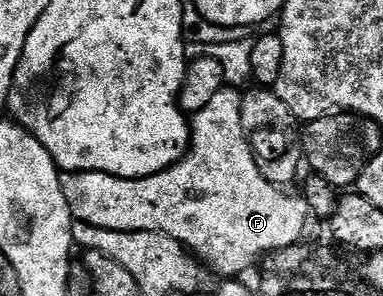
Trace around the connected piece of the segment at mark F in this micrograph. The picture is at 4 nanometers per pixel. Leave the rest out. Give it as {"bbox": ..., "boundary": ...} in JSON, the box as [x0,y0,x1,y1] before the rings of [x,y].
{"bbox":[61,88,311,280],"boundary":[[[232,88],[215,92],[215,97],[212,98],[211,104],[207,104],[207,108],[203,108],[197,114],[192,115],[189,151],[174,166],[167,168],[163,172],[152,174],[146,178],[116,178],[113,174],[100,174],[94,170],[62,173],[61,187],[63,188],[63,196],[67,196],[69,211],[73,213],[74,219],[91,224],[95,228],[107,228],[108,230],[158,230],[163,232],[167,236],[182,242],[208,269],[210,266],[218,274],[218,279],[221,280],[236,279],[238,276],[241,276],[244,270],[251,269],[256,262],[258,265],[259,260],[264,259],[266,254],[274,254],[276,250],[298,245],[302,241],[301,233],[304,232],[305,225],[311,222],[309,206],[300,193],[289,194],[293,192],[286,192],[282,187],[271,184],[265,179],[263,172],[259,172],[257,158],[253,154],[253,149],[249,147],[248,136],[243,132],[243,116],[241,115],[242,97],[242,91],[232,90]]]}

